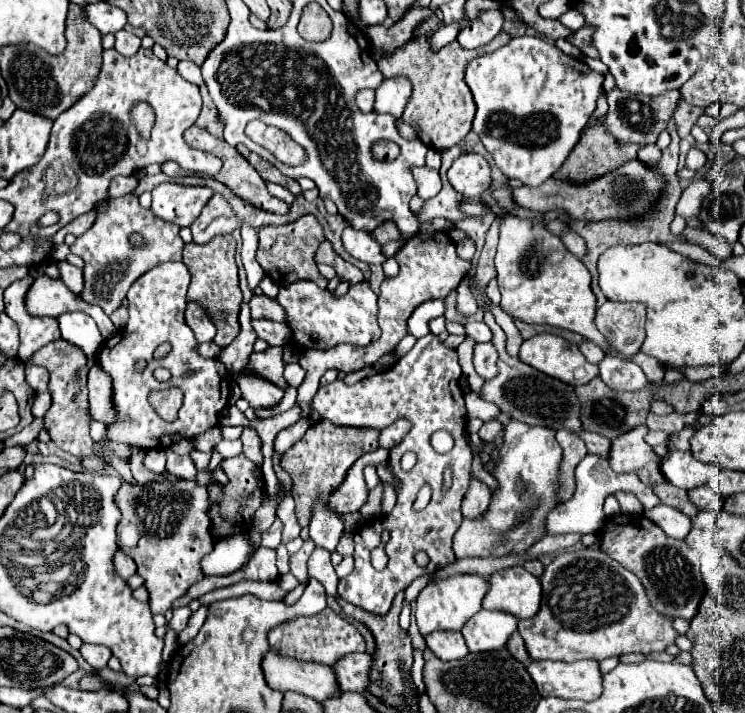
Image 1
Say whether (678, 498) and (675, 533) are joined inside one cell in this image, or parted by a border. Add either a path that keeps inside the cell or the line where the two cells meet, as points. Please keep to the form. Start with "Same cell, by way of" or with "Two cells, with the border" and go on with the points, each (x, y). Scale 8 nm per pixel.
Two cells, with the border (661, 504), (669, 505), (674, 509), (678, 509), (678, 511), (681, 511), (682, 513), (684, 513), (684, 515), (687, 515), (689, 518), (691, 518)

